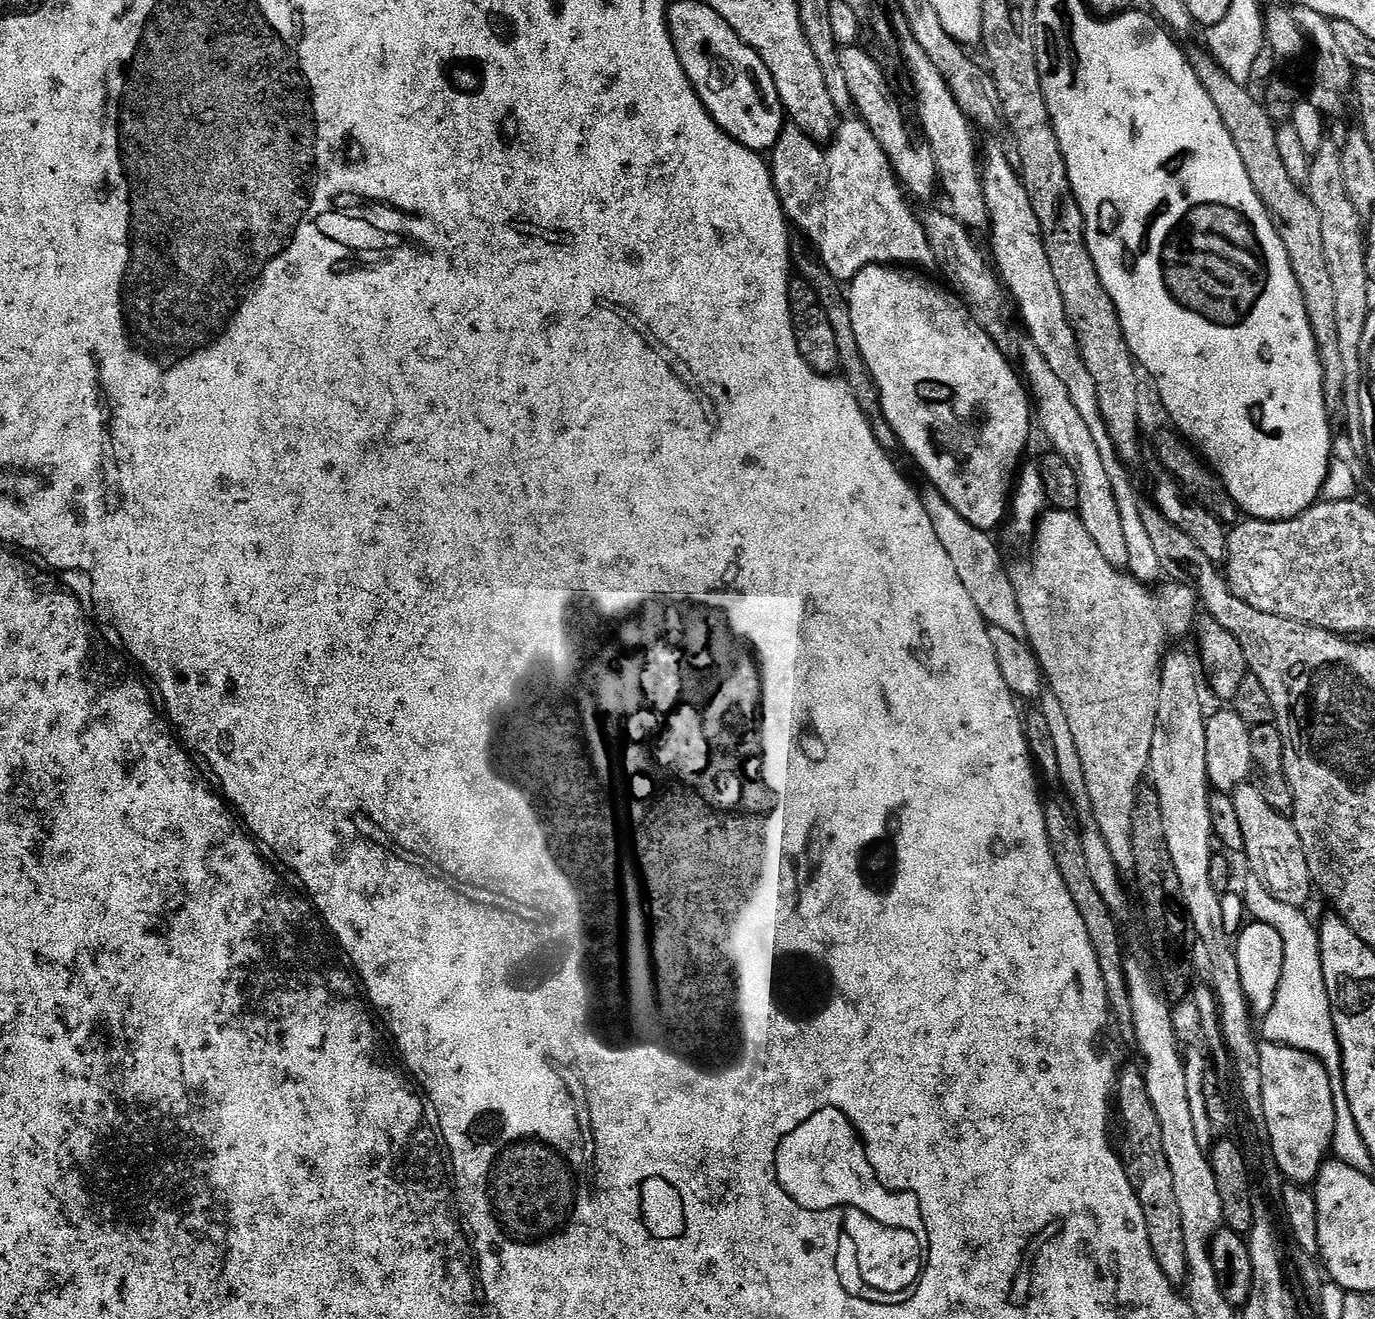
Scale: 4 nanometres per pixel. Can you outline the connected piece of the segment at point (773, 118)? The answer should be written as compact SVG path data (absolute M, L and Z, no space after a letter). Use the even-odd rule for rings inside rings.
M710 10L704 12L704 16L700 16L700 40L696 40L696 52L692 52L692 64L688 64L688 56L680 57L682 66L688 75L688 81L692 83L698 98L704 103L704 109L712 115L712 121L731 140L738 141L751 152L771 153L781 143L782 138L780 138L780 135L784 132L784 124L786 125L784 103L778 92L778 86L774 86L774 78L770 74L766 62L762 62L760 53L753 50L742 38L736 40L738 33L732 36L734 29L728 32L728 28L724 28L726 18L716 20L716 15L712 16L714 12L714 10ZM734 76L736 76L736 86L740 84L740 92L742 94L750 92L750 94L760 94L760 96L752 96L752 100L748 100L748 96L744 96L744 100L742 100L742 96L740 96L740 100L730 100L726 94L720 94L718 86L722 88L722 84L726 84L726 82L730 84L730 80L734 80Z

